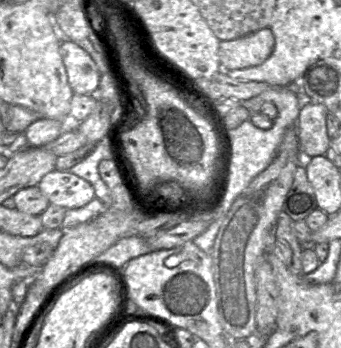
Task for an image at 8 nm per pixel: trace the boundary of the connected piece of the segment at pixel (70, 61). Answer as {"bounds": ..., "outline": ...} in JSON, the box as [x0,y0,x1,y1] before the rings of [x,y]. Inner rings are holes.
{"bounds":[60,38,100,95],"outline":[[[62,38],[60,53],[73,92],[79,95],[96,95],[100,73],[90,54],[78,44]]]}

